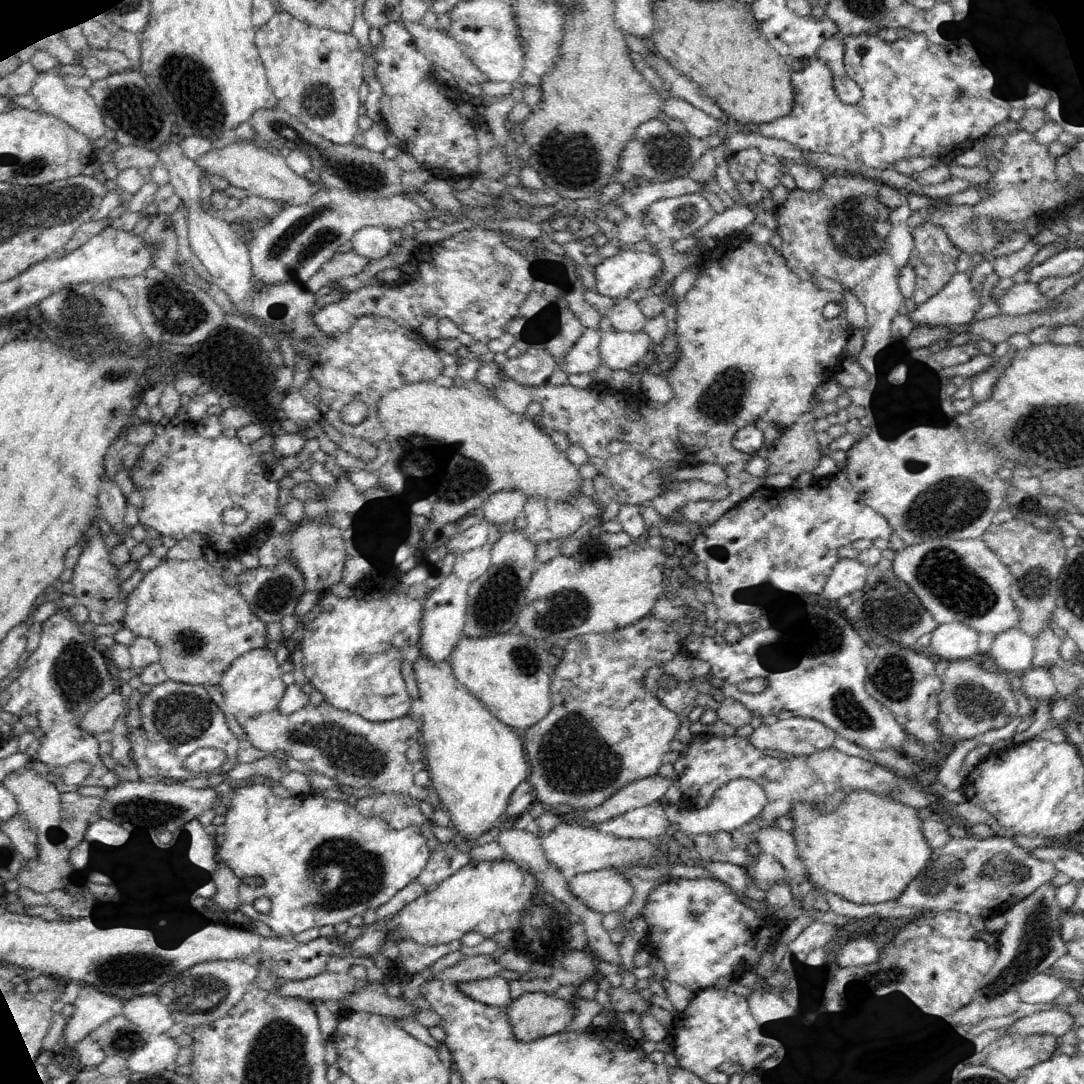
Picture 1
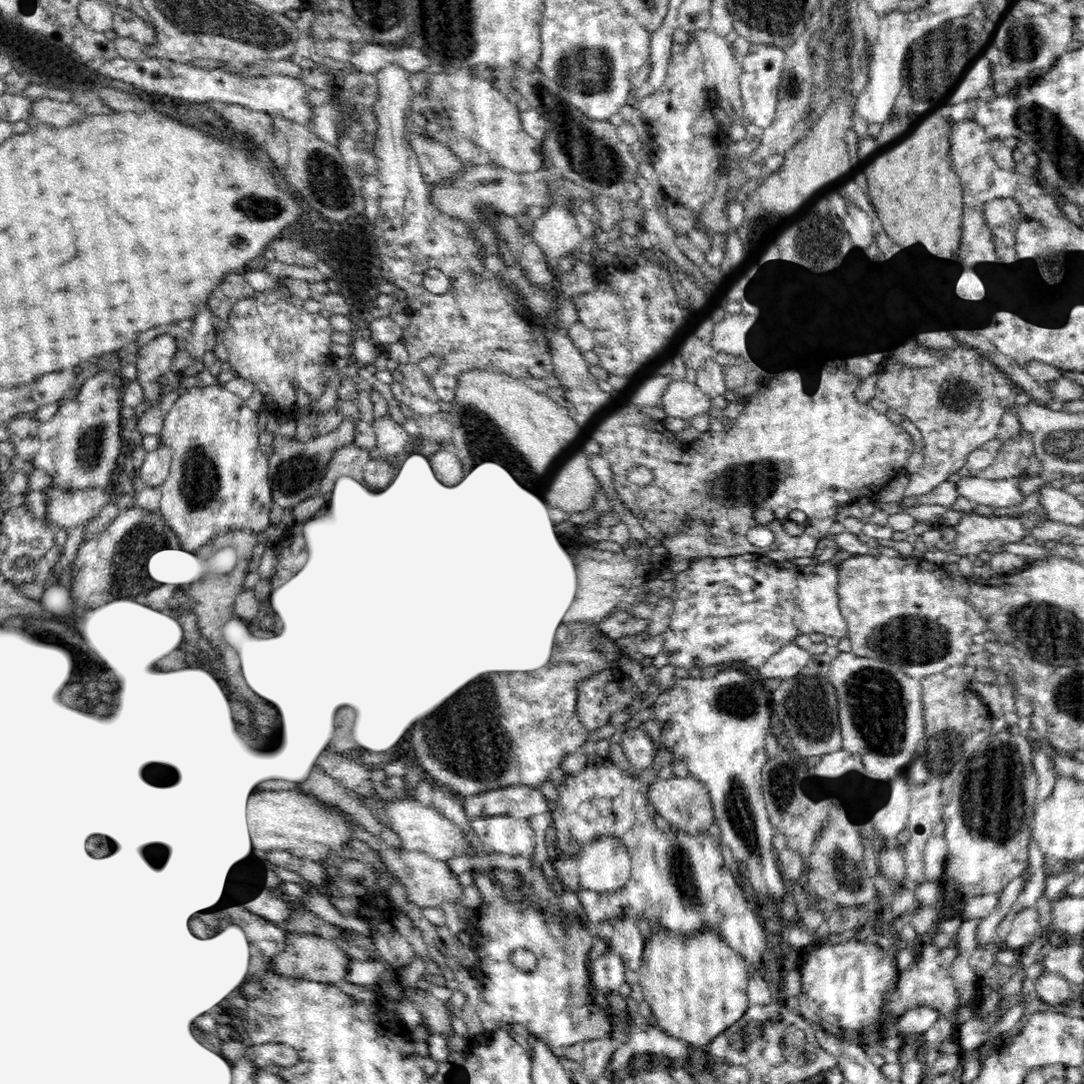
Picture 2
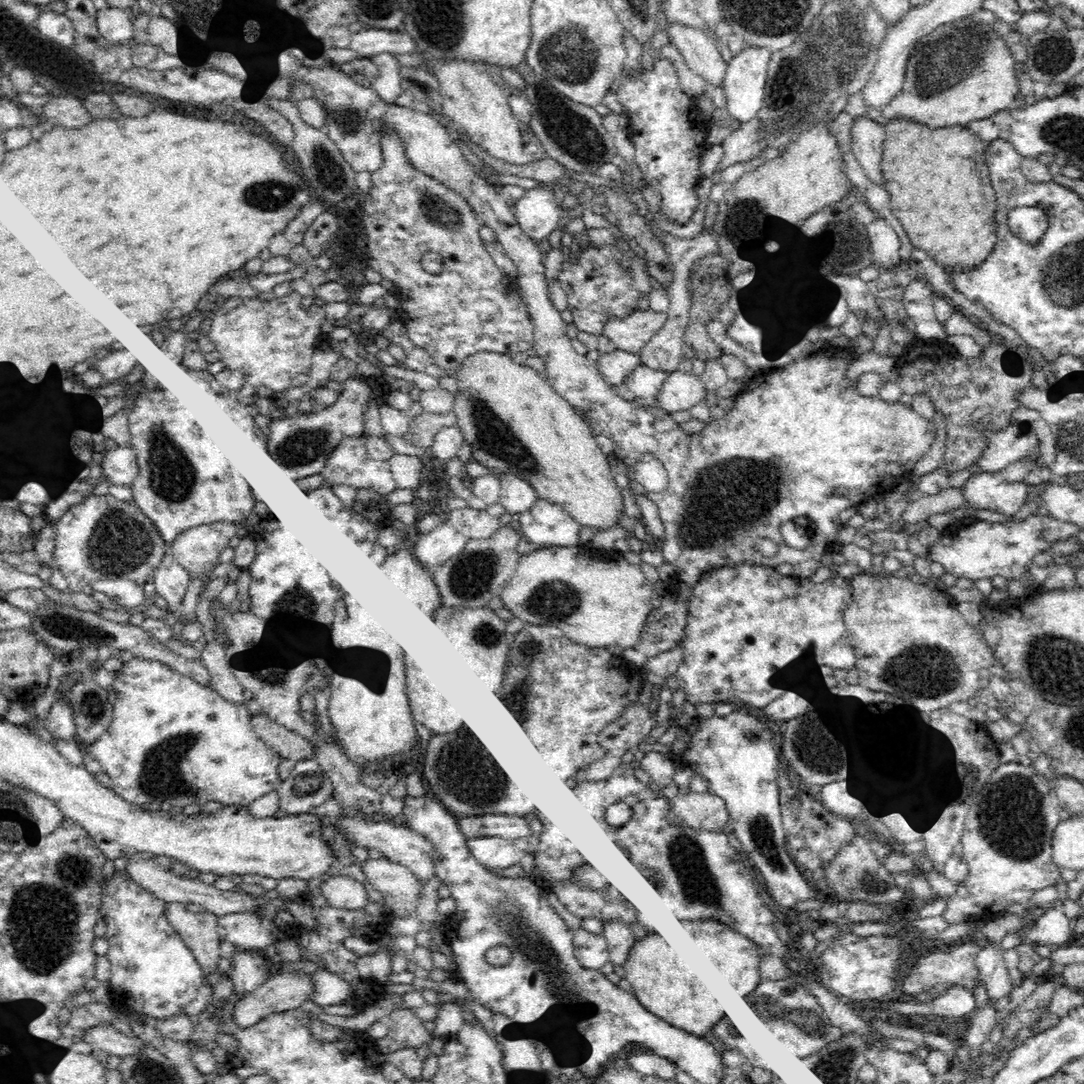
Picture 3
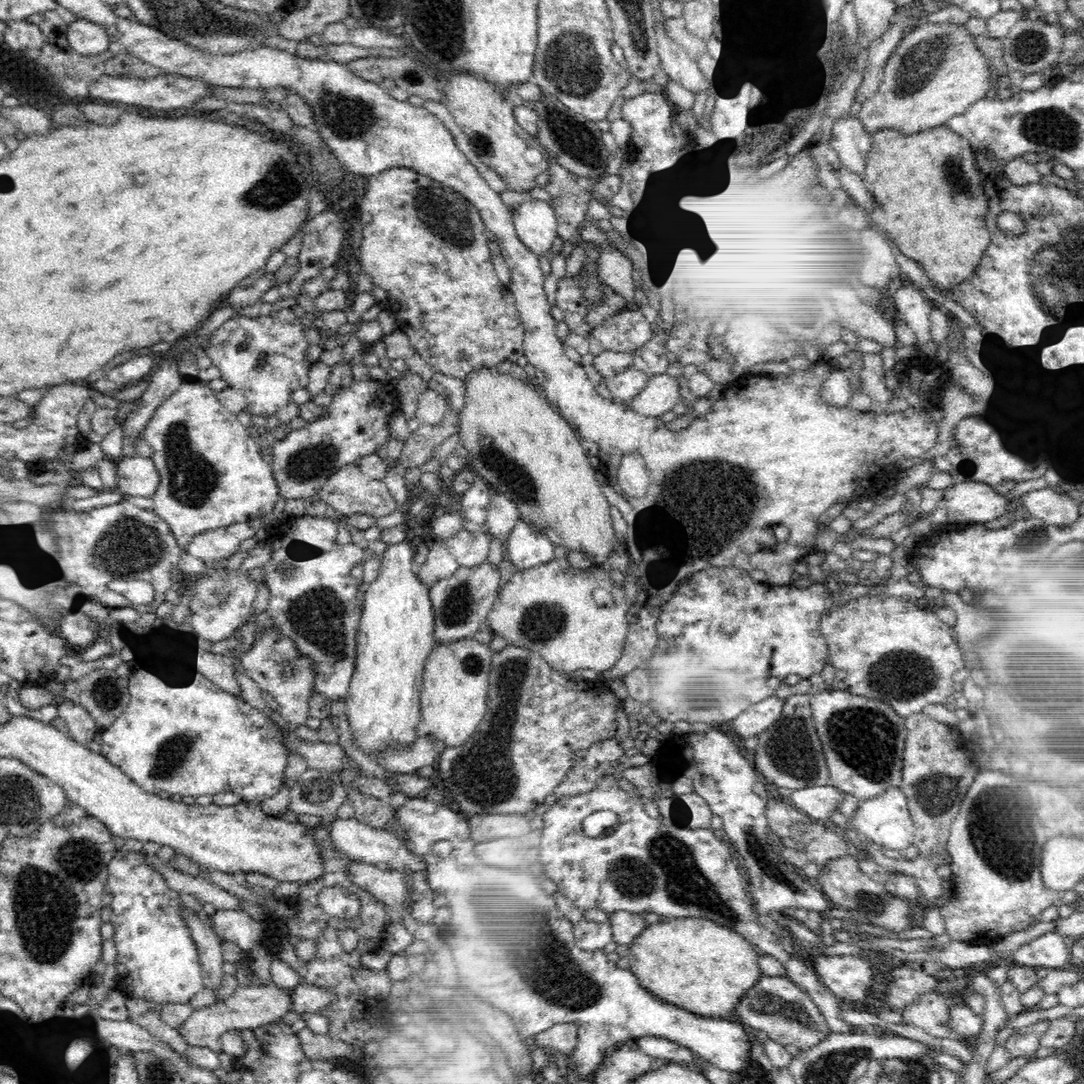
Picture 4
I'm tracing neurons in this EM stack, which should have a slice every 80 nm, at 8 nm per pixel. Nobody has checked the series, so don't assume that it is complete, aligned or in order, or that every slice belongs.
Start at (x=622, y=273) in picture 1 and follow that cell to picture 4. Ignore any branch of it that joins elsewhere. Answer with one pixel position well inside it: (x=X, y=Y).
(x=754, y=341)

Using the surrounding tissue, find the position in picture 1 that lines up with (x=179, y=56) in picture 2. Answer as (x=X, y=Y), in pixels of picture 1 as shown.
(x=4, y=274)

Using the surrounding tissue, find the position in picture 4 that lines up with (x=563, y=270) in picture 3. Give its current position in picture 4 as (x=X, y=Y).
(x=558, y=276)

